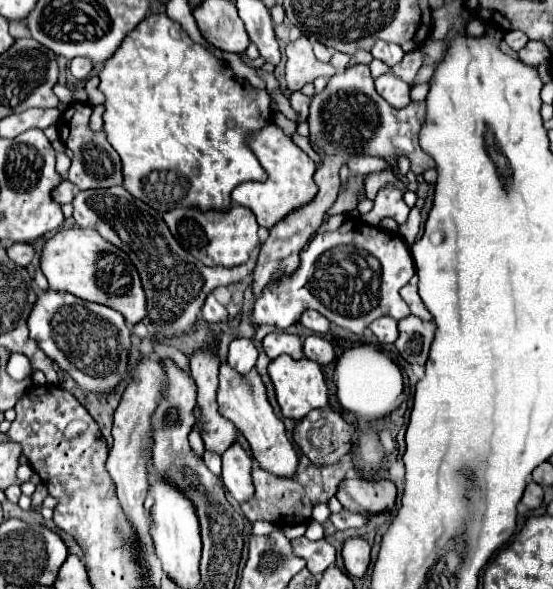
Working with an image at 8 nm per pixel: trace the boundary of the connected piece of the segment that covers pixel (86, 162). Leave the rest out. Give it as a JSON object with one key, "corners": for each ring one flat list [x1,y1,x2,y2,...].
{"corners":[[72,103,60,117,60,139,66,139,66,147,74,153,72,167,70,167,70,183,74,183,78,189,106,189,114,185,122,185,120,175,120,159,116,151,110,147,110,143,104,139,104,131,90,131,88,121,92,115,92,107,88,103]]}

